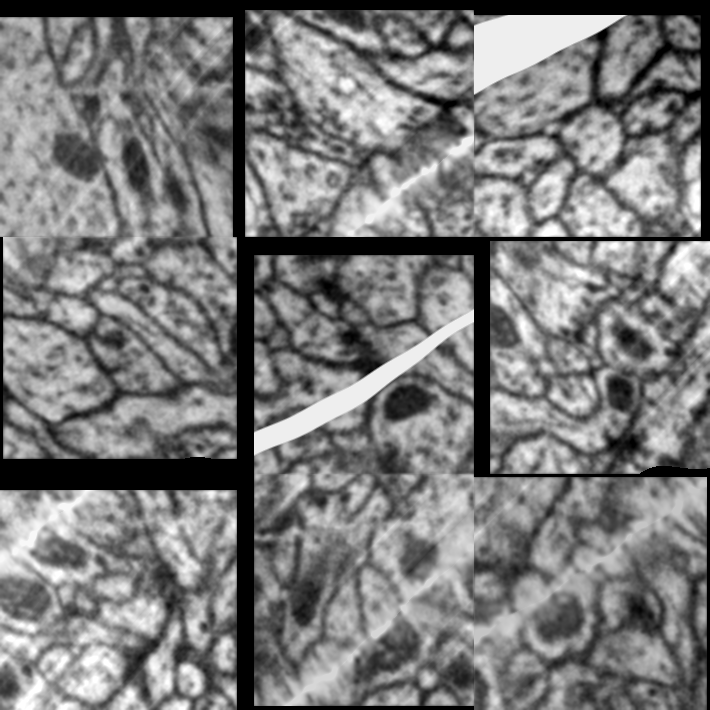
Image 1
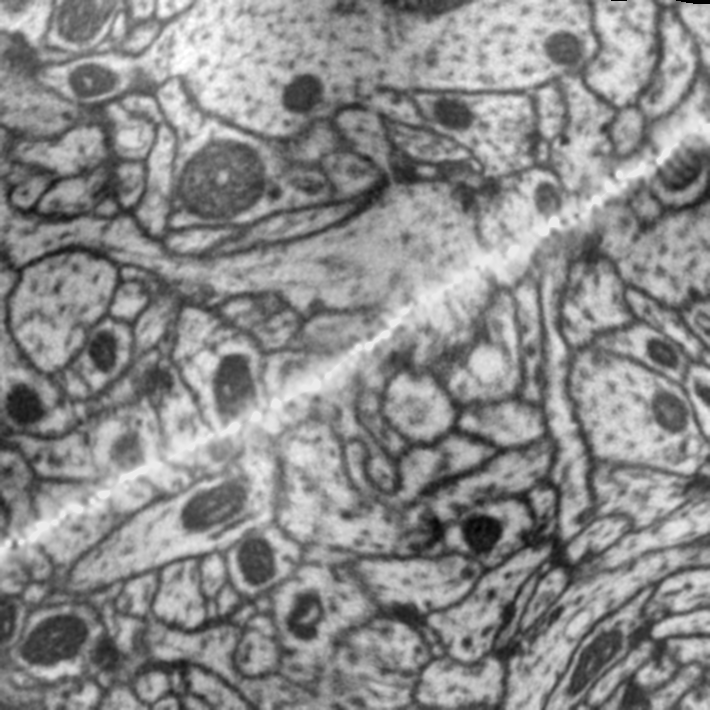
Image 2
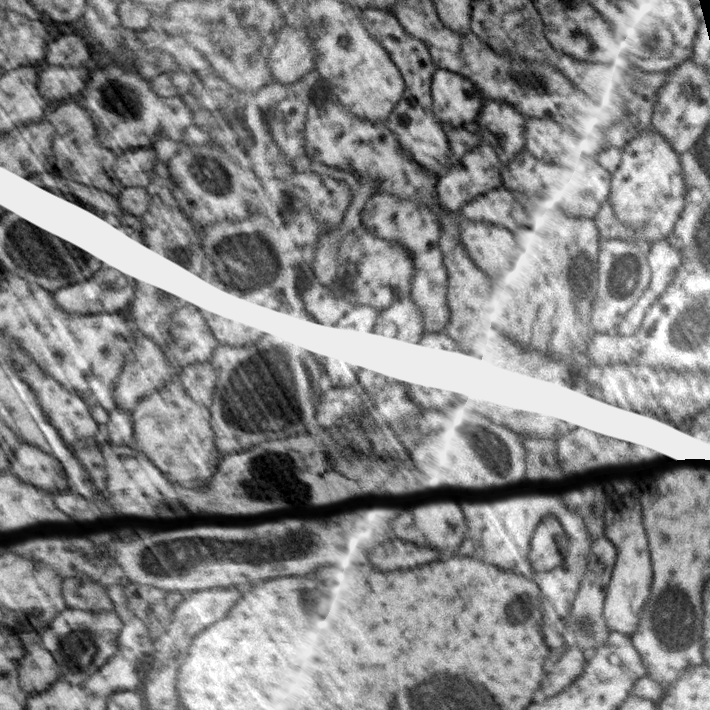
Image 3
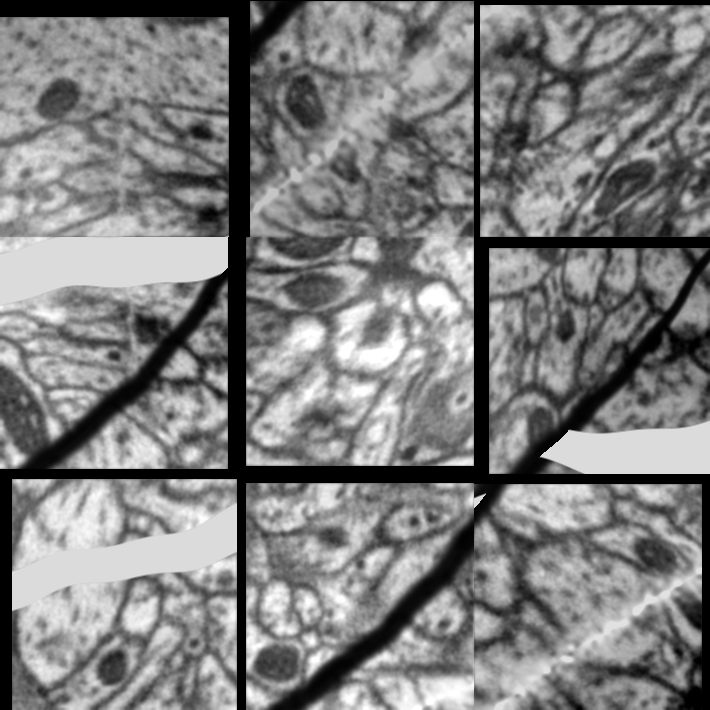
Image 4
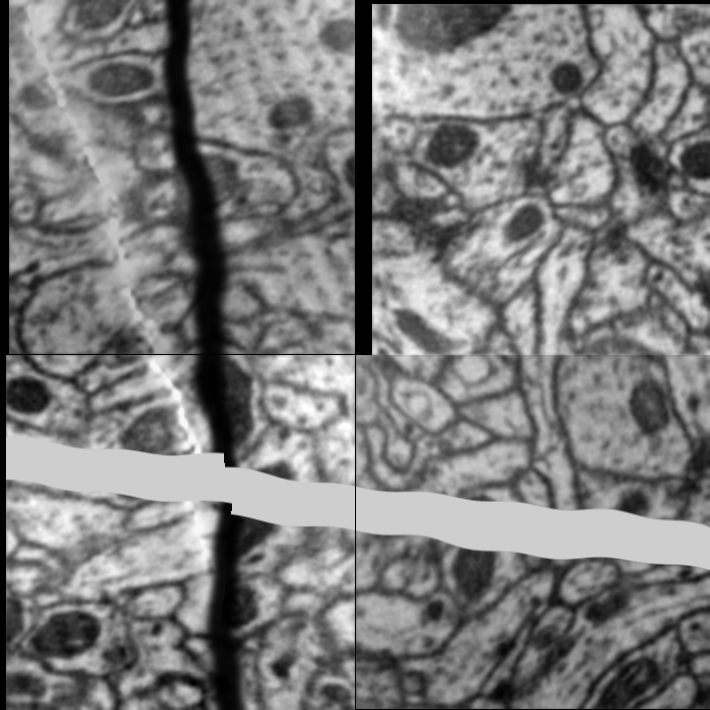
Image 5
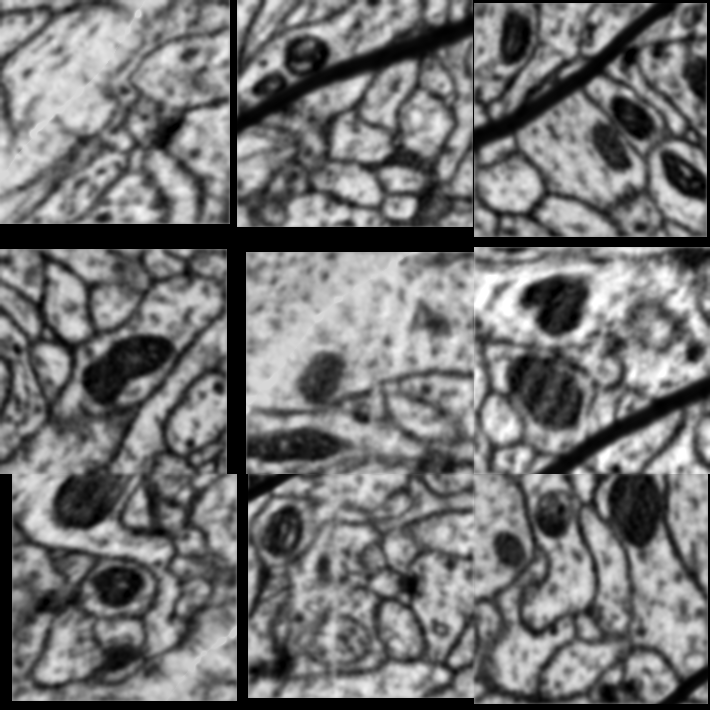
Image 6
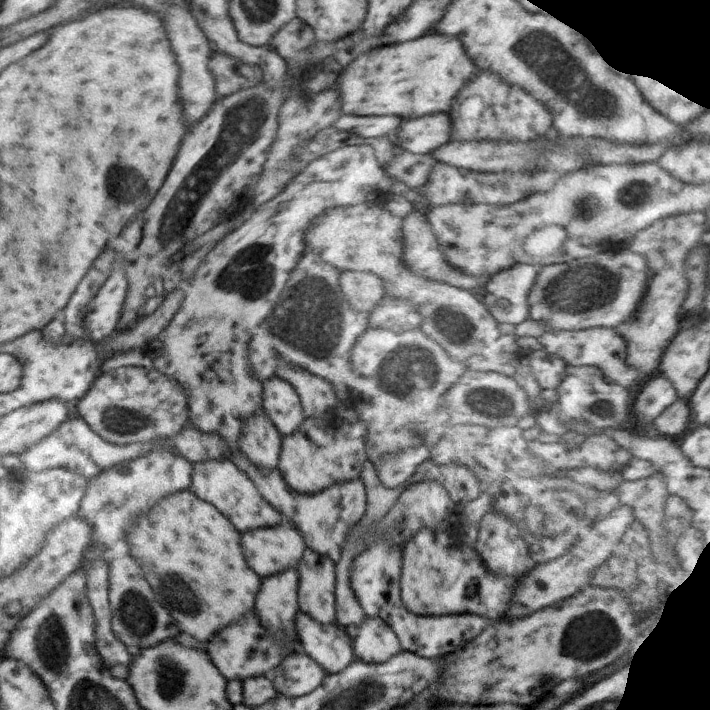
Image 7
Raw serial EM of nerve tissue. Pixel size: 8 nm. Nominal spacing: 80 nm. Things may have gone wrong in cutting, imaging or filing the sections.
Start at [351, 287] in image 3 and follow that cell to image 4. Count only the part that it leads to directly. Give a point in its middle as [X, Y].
[163, 416]

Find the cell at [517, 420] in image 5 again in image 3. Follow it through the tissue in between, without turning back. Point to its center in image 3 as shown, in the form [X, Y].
[398, 327]

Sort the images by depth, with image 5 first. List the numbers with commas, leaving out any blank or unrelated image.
5, 2, 4, 1, 6, 7, 3

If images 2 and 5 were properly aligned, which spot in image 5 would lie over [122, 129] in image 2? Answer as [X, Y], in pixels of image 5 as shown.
[144, 134]

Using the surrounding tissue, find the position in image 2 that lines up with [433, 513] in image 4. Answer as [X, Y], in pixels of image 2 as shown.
[164, 486]

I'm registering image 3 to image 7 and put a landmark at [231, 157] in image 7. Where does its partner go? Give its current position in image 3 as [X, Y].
[210, 543]

